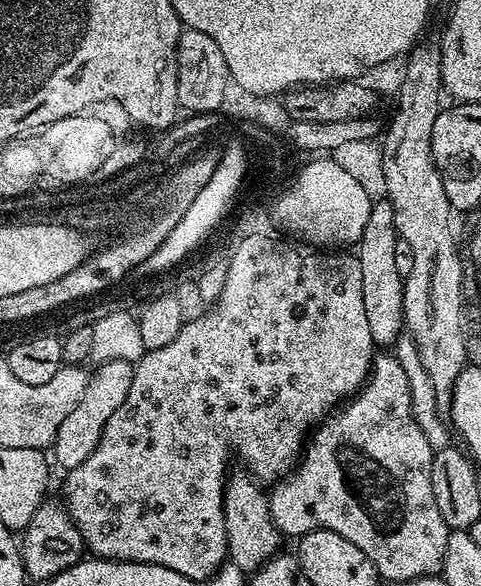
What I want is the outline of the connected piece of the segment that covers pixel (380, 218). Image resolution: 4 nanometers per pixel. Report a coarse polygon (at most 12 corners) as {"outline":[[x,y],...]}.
{"outline":[[388,198],[374,199],[355,255],[377,346],[405,328],[405,282]]}

